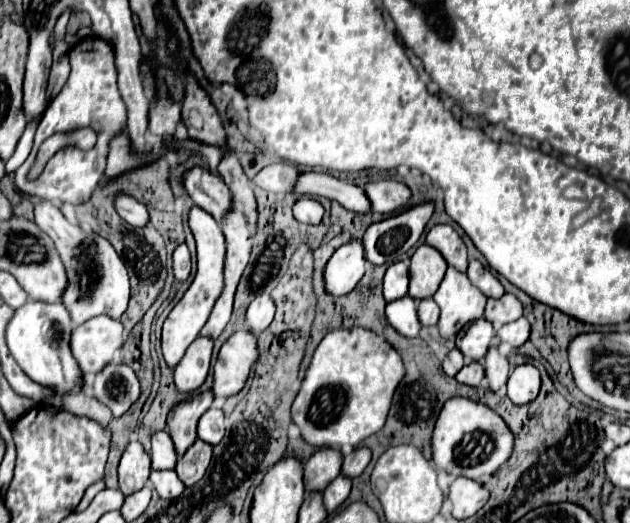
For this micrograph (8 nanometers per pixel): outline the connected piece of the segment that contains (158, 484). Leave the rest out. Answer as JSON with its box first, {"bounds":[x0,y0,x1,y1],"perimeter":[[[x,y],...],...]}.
{"bounds":[149,470,183,498],"perimeter":[[[151,470],[149,484],[159,492],[161,498],[177,498],[183,492],[183,482],[177,478],[175,470]]]}

